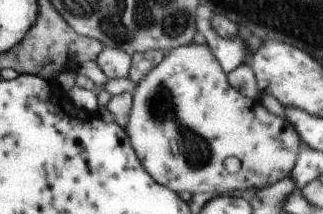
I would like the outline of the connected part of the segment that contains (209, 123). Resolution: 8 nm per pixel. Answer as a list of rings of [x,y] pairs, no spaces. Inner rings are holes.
[[[194,42],[189,45],[184,45],[175,48],[173,51],[165,54],[164,60],[159,62],[156,68],[153,68],[137,85],[132,92],[132,108],[128,117],[127,125],[124,127],[124,132],[129,136],[132,144],[132,148],[136,152],[136,156],[139,157],[140,164],[144,166],[145,170],[152,176],[153,180],[164,185],[166,188],[172,190],[177,195],[181,192],[187,192],[192,196],[195,194],[220,194],[235,192],[239,190],[245,192],[245,190],[256,191],[271,187],[273,184],[284,180],[286,177],[291,176],[291,173],[295,170],[297,162],[299,162],[300,148],[302,147],[302,140],[299,134],[296,132],[295,126],[275,114],[271,114],[267,108],[264,108],[259,99],[251,99],[245,97],[232,86],[228,81],[228,76],[223,70],[223,66],[216,60],[215,54],[207,46],[199,46]],[[230,156],[235,156],[241,161],[241,170],[230,174],[225,170],[224,160]]]

